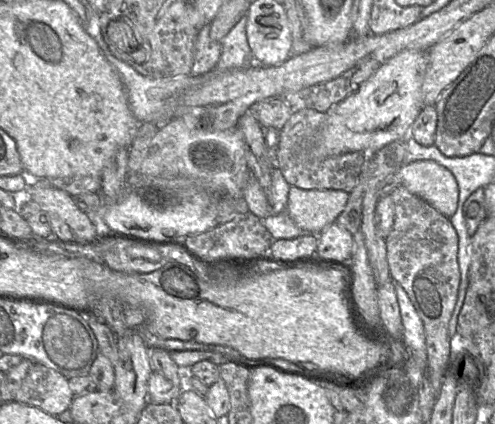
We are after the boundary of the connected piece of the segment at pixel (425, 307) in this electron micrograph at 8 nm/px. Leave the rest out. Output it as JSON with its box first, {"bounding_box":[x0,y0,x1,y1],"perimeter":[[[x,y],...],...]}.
{"bounding_box":[385,185,460,400],"perimeter":[[[403,185],[394,188],[390,196],[394,204],[394,224],[385,239],[387,260],[392,280],[404,288],[423,322],[427,371],[436,400],[454,355],[448,324],[460,284],[458,235],[448,217]]]}

